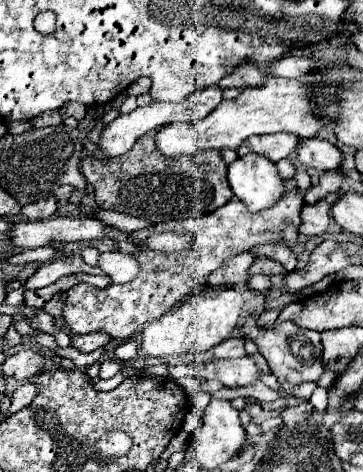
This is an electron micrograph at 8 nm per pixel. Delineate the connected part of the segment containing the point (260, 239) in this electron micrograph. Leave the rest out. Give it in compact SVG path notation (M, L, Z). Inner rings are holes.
M296 188L288 190L272 208L262 212L248 212L240 200L230 200L218 210L204 214L200 218L188 220L172 220L152 228L144 228L136 232L136 238L148 238L156 232L176 230L194 236L194 244L190 250L180 252L154 252L142 246L142 252L136 254L140 262L140 274L126 284L112 284L104 290L98 290L90 284L76 284L66 292L64 304L64 320L76 334L92 334L104 332L112 340L126 340L134 332L138 332L146 322L152 322L166 314L176 302L180 302L186 294L206 284L206 278L212 270L216 270L222 260L232 258L240 252L250 250L256 244L266 244L272 240L280 240L280 232L290 224L300 224L300 208L304 206L304 194ZM156 268L162 268L156 272Z

